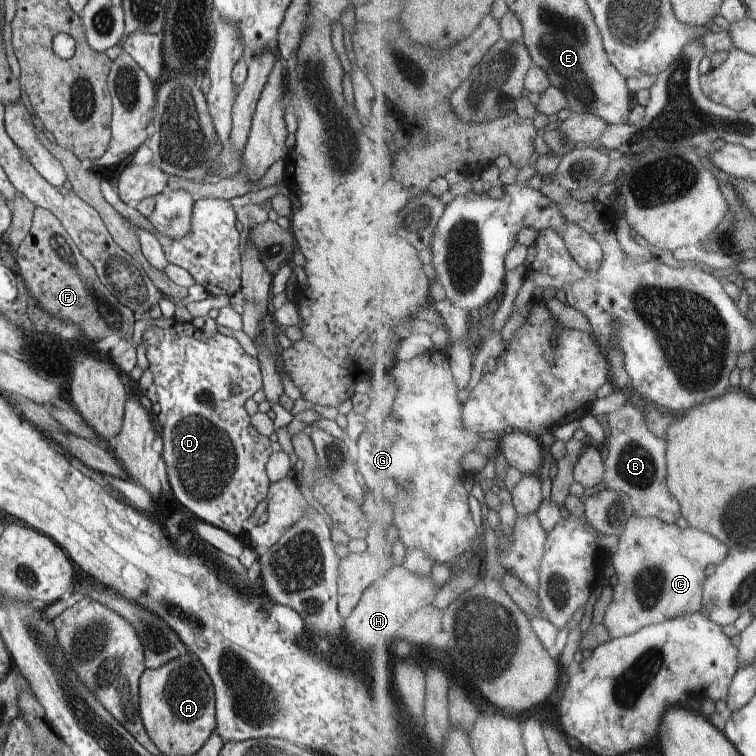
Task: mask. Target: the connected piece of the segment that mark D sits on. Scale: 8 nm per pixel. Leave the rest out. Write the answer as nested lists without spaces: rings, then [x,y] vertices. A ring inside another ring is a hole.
[[[174,322],[167,329],[148,328],[142,334],[141,342],[146,346],[149,369],[154,376],[153,383],[161,407],[161,456],[172,492],[180,504],[198,519],[237,537],[247,531],[249,518],[258,504],[266,499],[271,484],[266,475],[266,464],[274,453],[272,442],[252,426],[251,416],[244,409],[244,402],[263,388],[260,361],[247,354],[234,337],[217,333],[205,338],[192,323]],[[236,386],[240,390],[233,393]]]

